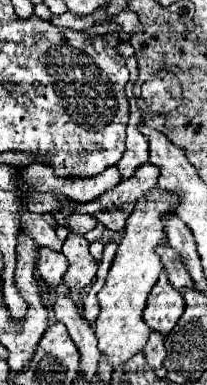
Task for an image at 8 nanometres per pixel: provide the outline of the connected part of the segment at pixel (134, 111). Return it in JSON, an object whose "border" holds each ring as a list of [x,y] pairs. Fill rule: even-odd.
{"border":[[[131,81],[127,83],[127,97],[129,97],[129,127],[127,127],[127,149],[121,157],[121,161],[117,163],[123,179],[131,177],[135,173],[135,169],[139,169],[141,163],[147,163],[149,159],[149,149],[147,149],[147,139],[145,135],[139,133],[139,119],[141,119],[141,109],[135,103],[133,97],[133,85]]]}

